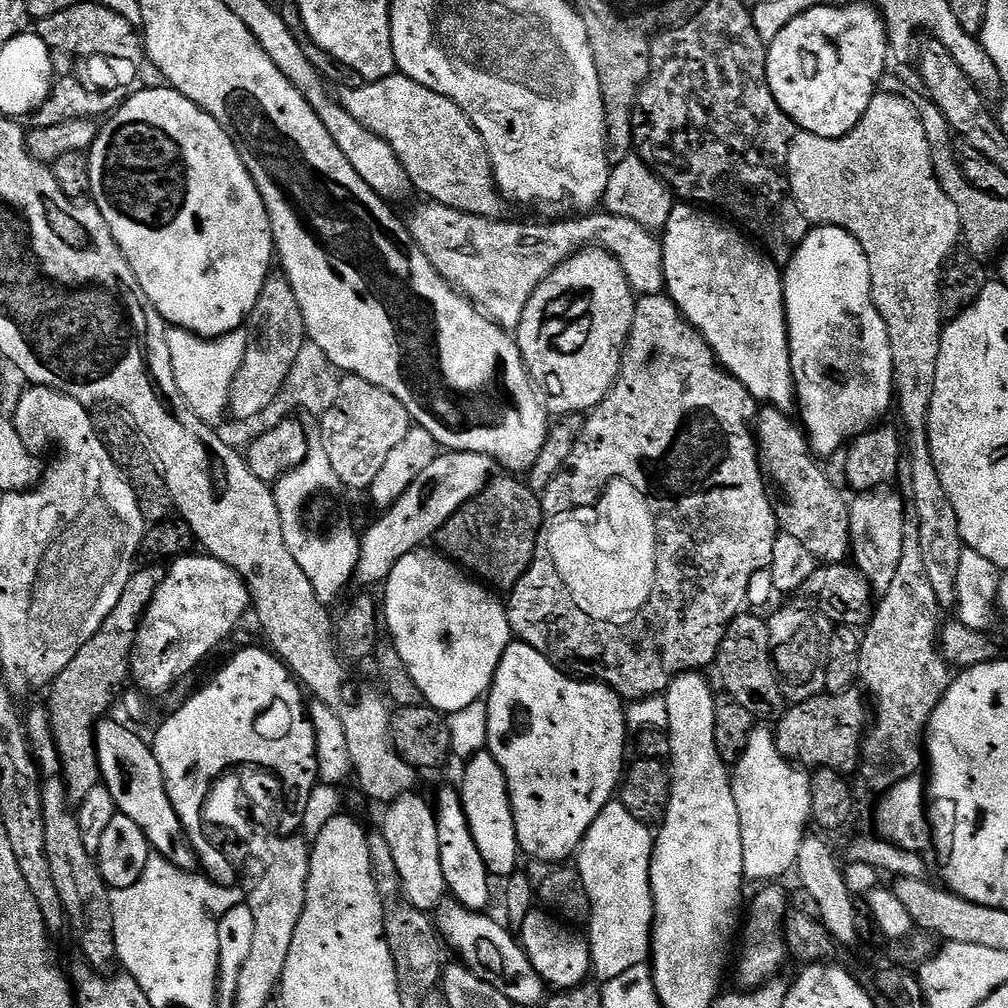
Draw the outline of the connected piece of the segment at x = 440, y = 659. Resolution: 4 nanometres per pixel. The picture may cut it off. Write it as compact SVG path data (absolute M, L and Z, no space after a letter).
M417 550L406 554L394 566L383 585L382 620L387 635L396 644L402 662L410 670L410 678L418 682L425 701L441 714L451 714L481 699L492 687L492 679L500 665L502 654L513 643L508 609L483 583L461 570L439 551Z

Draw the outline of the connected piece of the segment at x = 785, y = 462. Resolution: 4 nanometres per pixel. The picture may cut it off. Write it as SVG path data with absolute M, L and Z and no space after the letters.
M764 406L757 411L754 421L756 461L779 531L802 542L821 565L845 563L852 546L849 501L844 500L831 478L816 465L818 460L810 451L807 435L795 419L790 419L789 413Z

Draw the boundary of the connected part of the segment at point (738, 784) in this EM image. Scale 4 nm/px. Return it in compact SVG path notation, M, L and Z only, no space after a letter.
M756 726L748 734L748 745L746 750L740 755L739 760L735 761L734 771L731 773L732 777L732 789L734 790L734 802L738 806L738 818L740 819L740 825L742 826L742 858L744 859L744 874L749 881L752 880L764 880L760 882L776 882L783 872L791 873L796 867L796 858L798 856L798 850L800 849L800 843L804 840L806 835L806 829L809 827L812 811L810 810L810 776L807 771L801 770L797 765L784 759L783 752L776 746L773 733L767 732L767 727Z

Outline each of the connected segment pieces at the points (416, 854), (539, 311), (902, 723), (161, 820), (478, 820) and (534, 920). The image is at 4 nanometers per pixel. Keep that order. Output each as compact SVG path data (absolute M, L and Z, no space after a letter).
M416 794L399 796L387 805L384 812L382 831L394 854L398 866L398 878L402 878L404 897L418 910L431 913L439 909L446 896L441 859L438 850L438 826L433 805Z
M595 246L581 248L579 252L575 252L566 263L558 265L540 283L538 290L534 290L530 302L526 302L526 310L522 310L520 324L514 330L514 339L520 348L520 357L524 360L524 368L528 371L529 376L531 376L533 384L546 397L546 407L549 413L555 414L557 417L584 414L593 408L597 408L602 402L602 398L606 398L606 394L612 389L620 373L620 355L624 352L624 343L628 341L630 326L634 322L636 301L637 297L633 293L630 282L622 270L622 266L604 248L597 248Z
M914 518L905 519L898 570L890 581L890 590L879 597L872 619L860 637L858 680L865 684L867 695L876 699L876 708L874 704L874 715L862 737L858 772L876 794L887 792L902 778L915 776L920 767L925 767L928 724L954 679L938 643L940 615L942 609L922 559L918 522Z
M104 718L97 723L96 726L96 753L98 754L98 762L100 763L100 778L102 783L110 790L110 798L114 798L116 803L116 811L119 815L132 819L136 825L142 830L142 834L146 834L149 849L155 855L166 858L174 866L179 868L187 868L189 870L197 867L198 861L196 851L192 849L192 845L188 843L188 835L184 833L182 822L178 818L178 814L174 810L174 806L170 802L170 798L166 794L166 786L164 785L164 772L158 766L158 758L155 751L151 747L144 745L144 740L136 732L131 732L127 728L127 723L119 724L113 718Z
M487 750L472 756L465 764L467 766L461 784L458 784L458 791L472 838L489 873L493 877L500 877L501 880L507 879L517 871L518 858L520 859L517 827L514 824L512 804L509 802L508 783L497 760Z
M534 910L526 914L526 922L522 922L518 929L518 939L524 953L549 989L574 988L589 979L592 972L592 950L587 939L576 932L579 931L575 927L569 926L547 910Z

